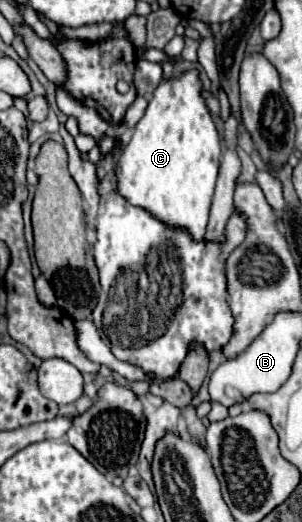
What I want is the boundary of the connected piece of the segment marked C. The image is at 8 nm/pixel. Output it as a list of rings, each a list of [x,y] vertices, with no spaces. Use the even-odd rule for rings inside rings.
[[[195,69],[185,71],[177,79],[161,81],[131,141],[121,149],[115,167],[117,193],[127,203],[149,211],[157,221],[185,231],[199,243],[203,241],[209,219],[219,157],[221,139],[201,97],[199,73]]]

